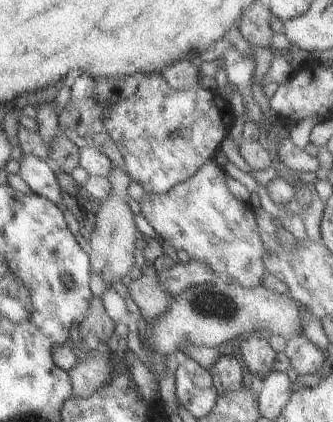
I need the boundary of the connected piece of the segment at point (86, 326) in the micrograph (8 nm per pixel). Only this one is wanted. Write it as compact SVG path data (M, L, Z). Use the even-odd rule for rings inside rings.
M91 297L84 318L78 325L78 335L81 337L81 341L85 335L93 333L93 337L97 337L99 343L105 343L113 335L113 327L114 323L107 317L101 300L98 297Z

